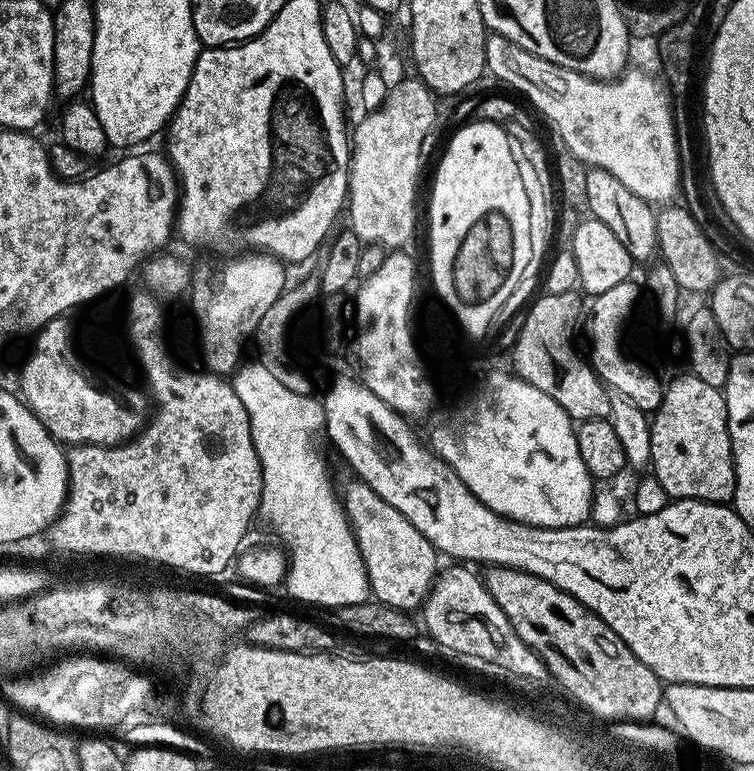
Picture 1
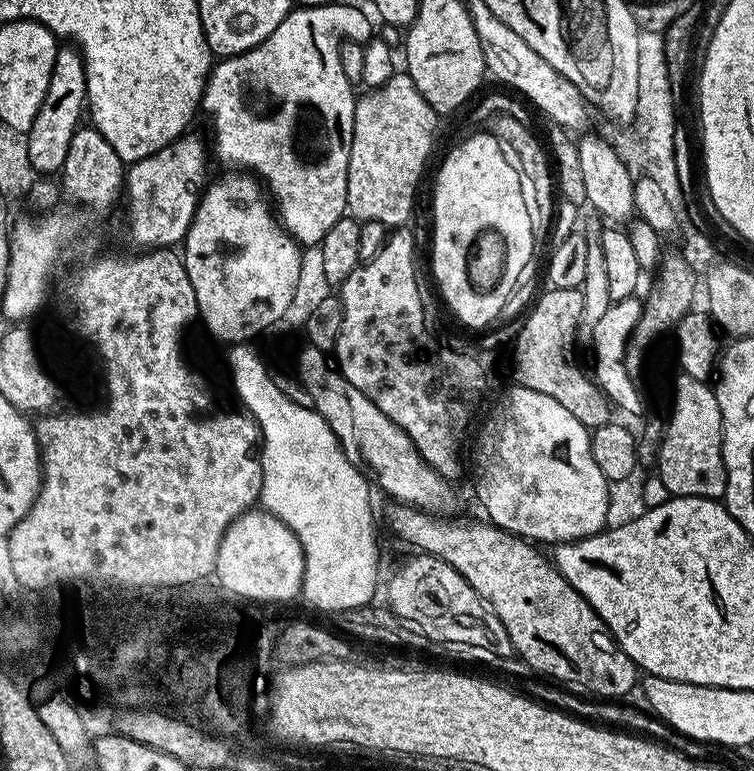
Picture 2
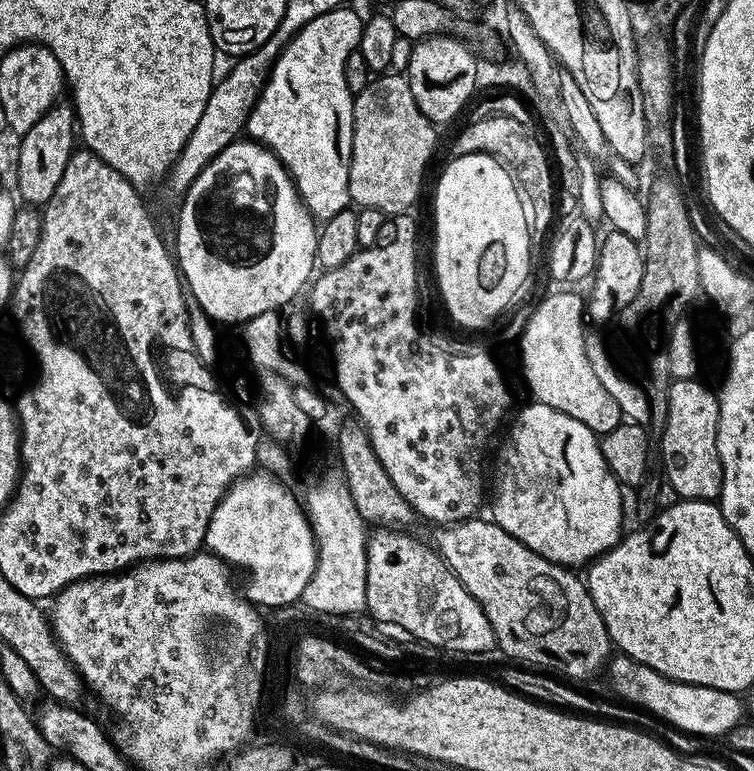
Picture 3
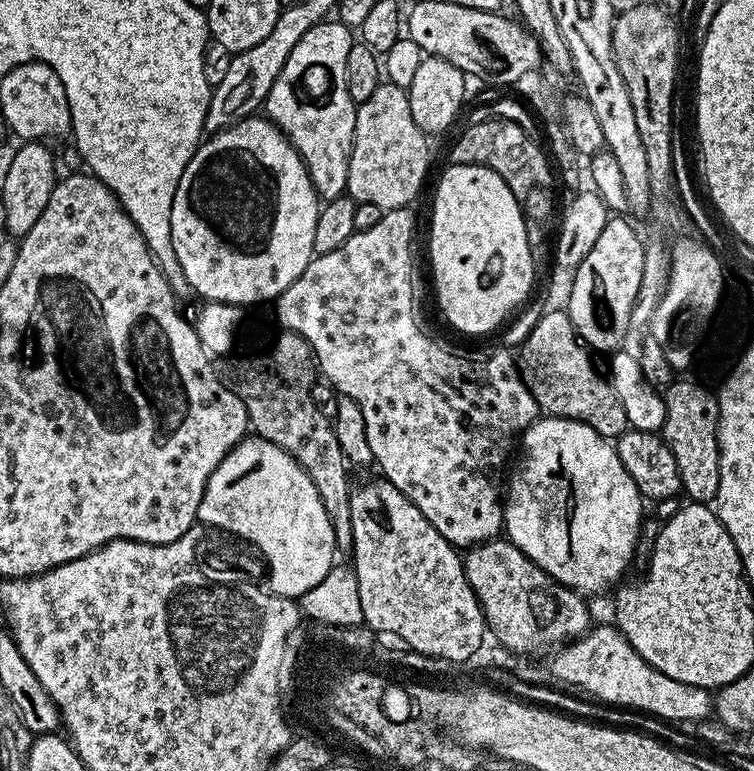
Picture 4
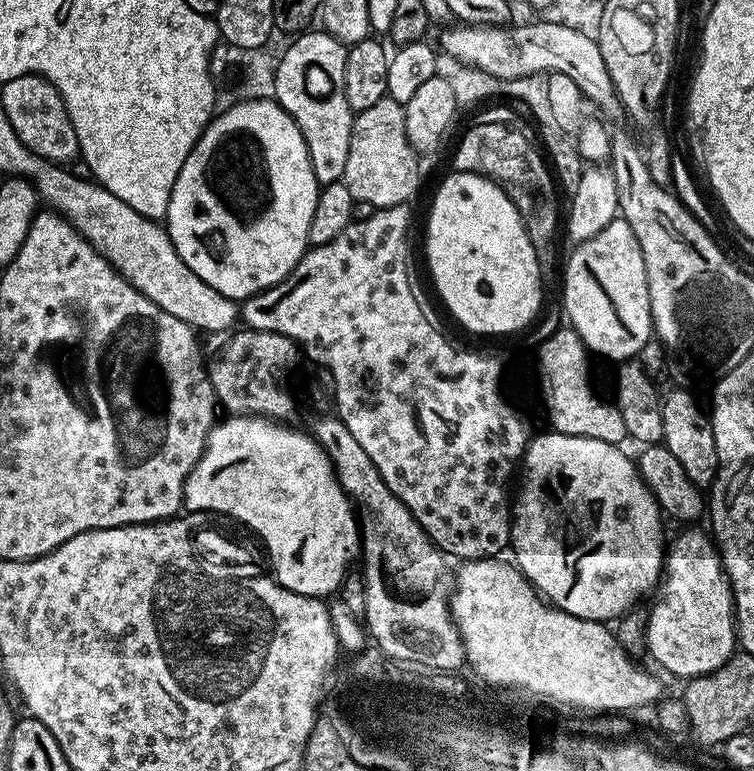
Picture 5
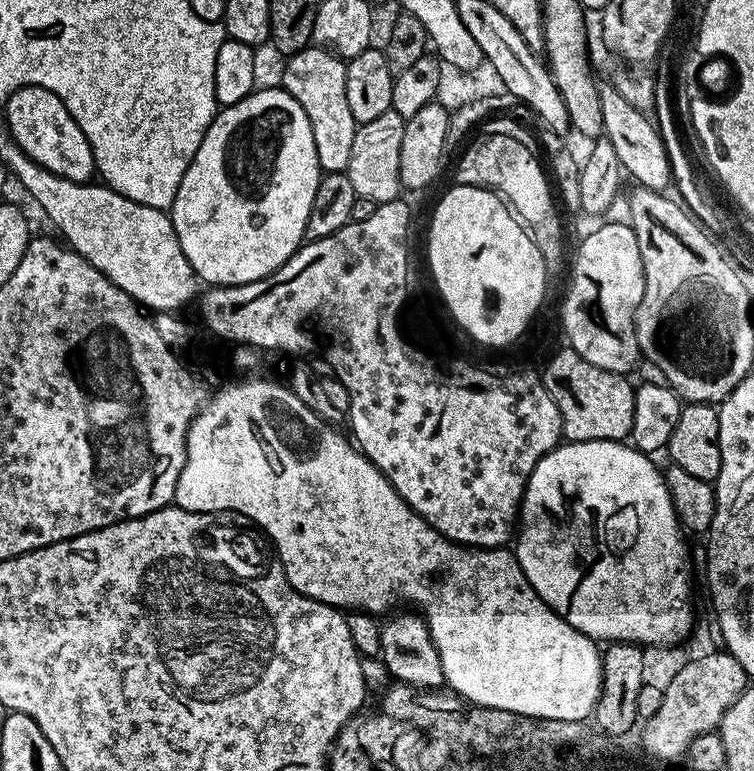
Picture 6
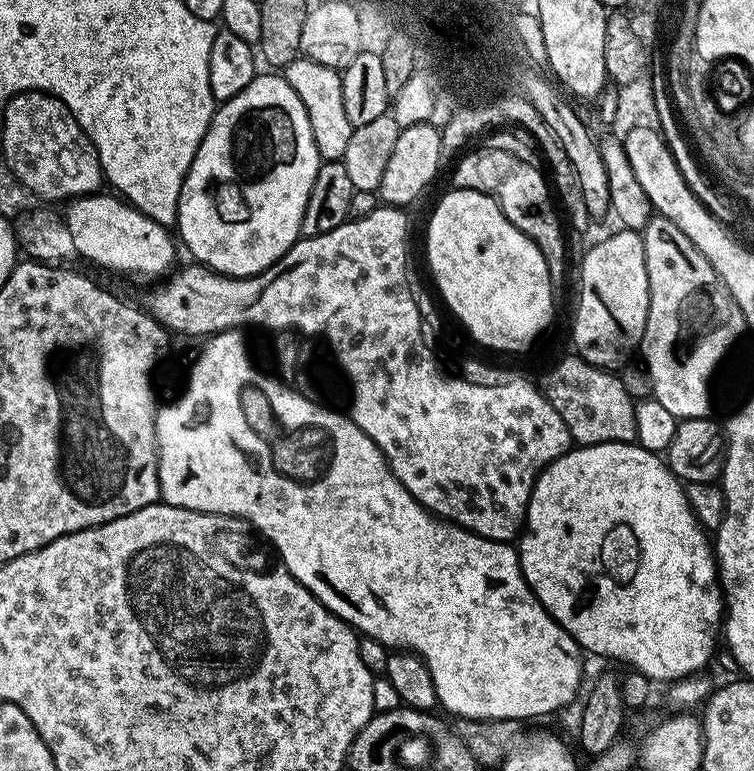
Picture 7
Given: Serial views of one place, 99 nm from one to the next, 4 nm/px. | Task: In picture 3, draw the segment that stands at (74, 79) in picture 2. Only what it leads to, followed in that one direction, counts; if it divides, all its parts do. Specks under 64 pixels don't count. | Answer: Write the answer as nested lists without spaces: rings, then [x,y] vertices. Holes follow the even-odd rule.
[[[57,102],[42,114],[42,118],[38,118],[38,122],[34,122],[34,126],[30,126],[28,132],[21,135],[16,192],[25,205],[43,206],[52,197],[74,151],[72,136],[74,140],[77,132],[76,113],[71,103]]]

